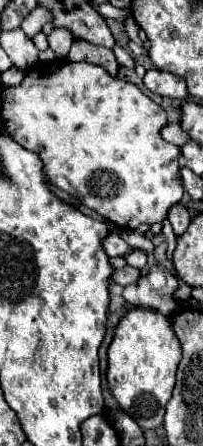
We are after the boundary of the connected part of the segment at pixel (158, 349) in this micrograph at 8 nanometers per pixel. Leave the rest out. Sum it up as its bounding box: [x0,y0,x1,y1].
[108,308,182,430]

